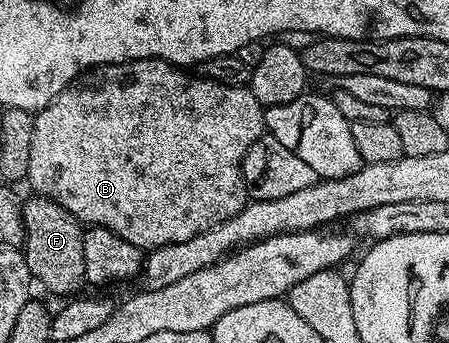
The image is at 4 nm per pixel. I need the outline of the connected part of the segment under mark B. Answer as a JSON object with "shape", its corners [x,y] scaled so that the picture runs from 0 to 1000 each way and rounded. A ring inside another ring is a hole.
{"shape":[[[363,172],[236,184],[229,195],[203,195],[198,207],[185,207],[109,306],[76,335],[71,458],[62,458],[58,522],[62,536],[67,534],[69,560],[100,569],[105,580],[122,580],[136,603],[151,609],[151,621],[160,621],[176,650],[241,668],[305,720],[341,726],[385,708],[416,708],[428,691],[452,685],[468,662],[514,638],[548,601],[552,571],[539,525],[539,472],[552,434],[561,434],[561,423],[588,388],[590,367],[588,315],[550,257],[490,248],[481,236],[448,227],[421,204],[392,195],[385,184],[367,184]]]}

